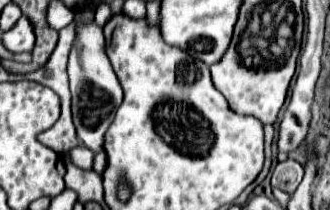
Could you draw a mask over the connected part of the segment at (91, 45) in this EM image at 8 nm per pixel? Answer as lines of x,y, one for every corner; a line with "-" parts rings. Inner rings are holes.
95,23
81,27
75,39
75,45
71,49
71,55
69,55
67,73
69,73
71,95
73,95
73,123
77,127
77,137
81,139
85,147
99,153
103,151
105,133
115,119
115,111
123,101
123,89
105,55
103,29
97,27

